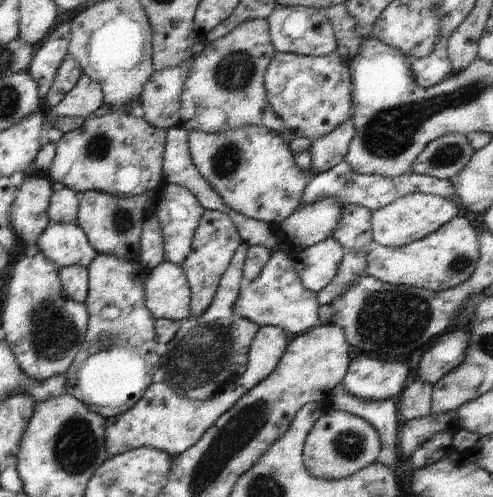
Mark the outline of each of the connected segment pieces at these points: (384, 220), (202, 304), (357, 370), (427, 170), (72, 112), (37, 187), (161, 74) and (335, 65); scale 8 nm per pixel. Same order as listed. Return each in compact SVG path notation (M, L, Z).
M414 193L397 198L394 202L372 213L370 224L373 230L374 245L382 245L383 247L406 246L410 242L420 240L436 232L441 226L456 218L458 214L460 214L459 208L453 201L436 195Z
M204 209L192 239L192 250L190 250L190 254L184 262L180 264L191 288L191 316L194 316L194 318L200 316L210 306L214 294L218 290L221 276L228 268L233 254L242 244L242 241L231 217L224 212Z
M360 353L350 362L342 382L344 390L364 400L397 399L411 379L408 362L384 361Z
M444 135L424 147L410 172L450 180L468 164L474 153L466 135Z
M82 75L76 86L64 96L64 100L50 108L47 117L52 118L87 118L103 106L104 93L98 82L89 76Z
M34 174L34 176L25 175L24 182L16 189L16 198L11 204L10 222L18 241L25 246L29 246L29 242L37 243L40 234L50 224L48 206L50 206L50 198L52 198L54 191L53 181L48 175L41 174Z
M191 62L154 71L140 96L142 117L158 130L180 126L180 98Z
M337 51L325 56L276 53L264 75L264 86L270 106L293 135L314 142L348 122L352 110L350 71Z

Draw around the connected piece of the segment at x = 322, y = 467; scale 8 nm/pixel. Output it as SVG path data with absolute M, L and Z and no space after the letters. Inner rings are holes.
M329 409L308 432L303 446L304 468L314 477L324 480L340 480L352 476L358 470L377 462L382 443L376 429L364 418Z

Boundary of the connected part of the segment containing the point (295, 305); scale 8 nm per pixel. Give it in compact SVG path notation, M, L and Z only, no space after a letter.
M282 249L271 252L270 260L260 272L260 276L252 279L248 288L242 290L235 302L234 314L240 314L240 316L255 322L259 327L277 326L291 337L320 325L317 294L308 290L300 282L298 273L292 268L290 255Z

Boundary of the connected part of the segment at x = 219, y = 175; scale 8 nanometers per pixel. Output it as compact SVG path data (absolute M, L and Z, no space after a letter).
M242 126L216 134L189 130L188 148L194 166L208 182L210 188L222 198L226 206L230 206L236 213L274 227L294 214L294 211L300 206L304 188L314 177L312 170L298 168L288 142L284 141L280 134L266 130L264 126Z

